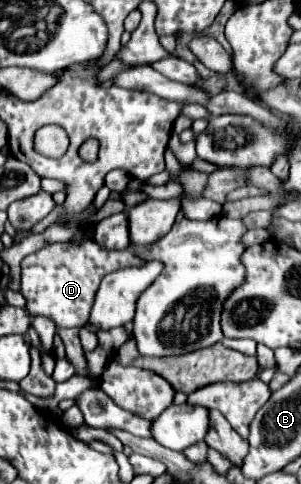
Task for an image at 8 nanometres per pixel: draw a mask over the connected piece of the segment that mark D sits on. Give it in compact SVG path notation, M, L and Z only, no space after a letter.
M91 239L75 243L75 247L71 247L71 243L53 243L21 261L21 295L27 299L31 317L49 317L57 329L83 327L101 279L111 271L141 265L145 265L145 261L133 251L103 251Z

